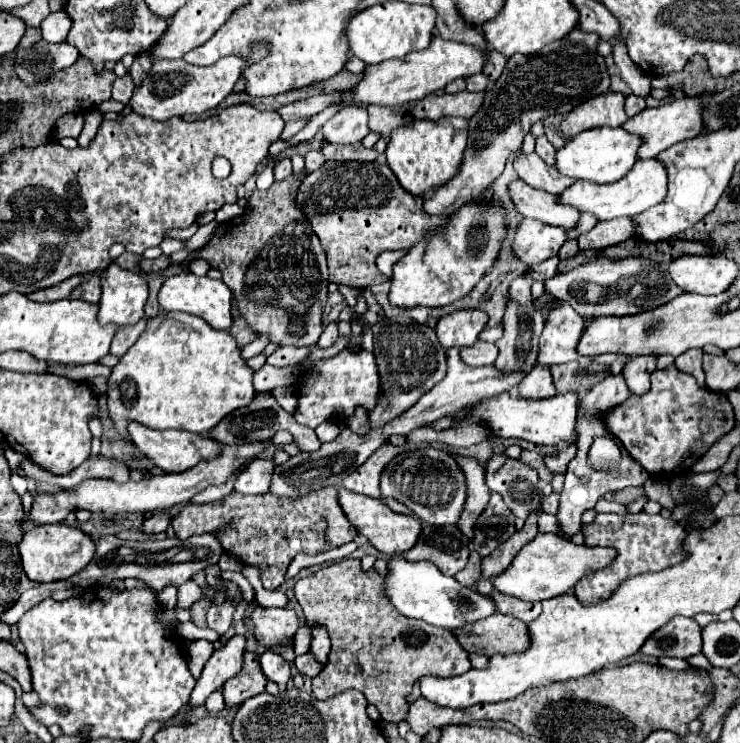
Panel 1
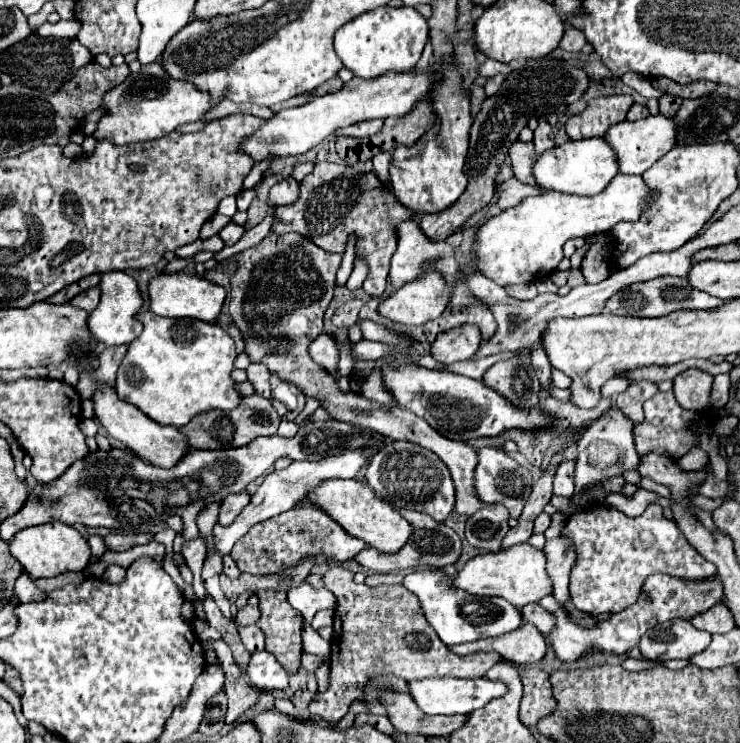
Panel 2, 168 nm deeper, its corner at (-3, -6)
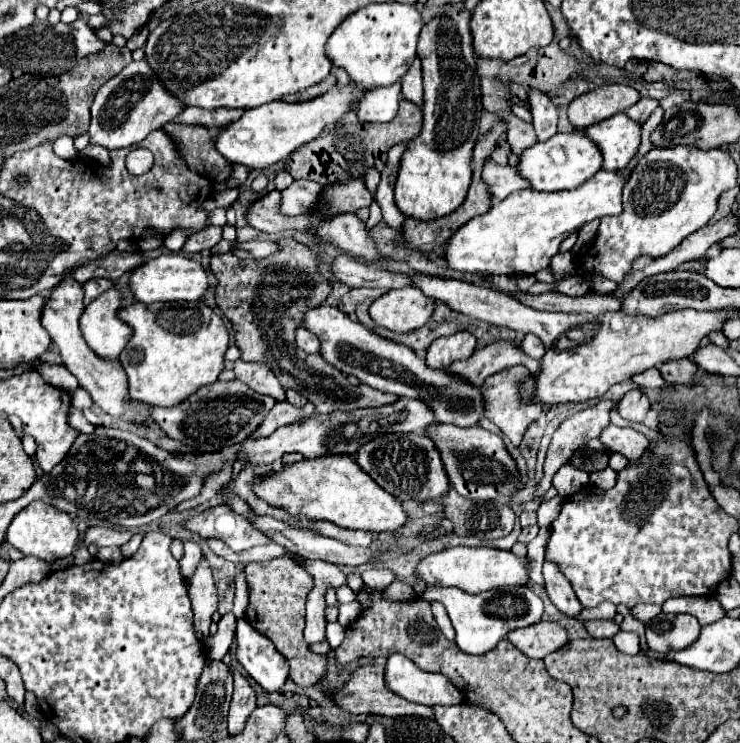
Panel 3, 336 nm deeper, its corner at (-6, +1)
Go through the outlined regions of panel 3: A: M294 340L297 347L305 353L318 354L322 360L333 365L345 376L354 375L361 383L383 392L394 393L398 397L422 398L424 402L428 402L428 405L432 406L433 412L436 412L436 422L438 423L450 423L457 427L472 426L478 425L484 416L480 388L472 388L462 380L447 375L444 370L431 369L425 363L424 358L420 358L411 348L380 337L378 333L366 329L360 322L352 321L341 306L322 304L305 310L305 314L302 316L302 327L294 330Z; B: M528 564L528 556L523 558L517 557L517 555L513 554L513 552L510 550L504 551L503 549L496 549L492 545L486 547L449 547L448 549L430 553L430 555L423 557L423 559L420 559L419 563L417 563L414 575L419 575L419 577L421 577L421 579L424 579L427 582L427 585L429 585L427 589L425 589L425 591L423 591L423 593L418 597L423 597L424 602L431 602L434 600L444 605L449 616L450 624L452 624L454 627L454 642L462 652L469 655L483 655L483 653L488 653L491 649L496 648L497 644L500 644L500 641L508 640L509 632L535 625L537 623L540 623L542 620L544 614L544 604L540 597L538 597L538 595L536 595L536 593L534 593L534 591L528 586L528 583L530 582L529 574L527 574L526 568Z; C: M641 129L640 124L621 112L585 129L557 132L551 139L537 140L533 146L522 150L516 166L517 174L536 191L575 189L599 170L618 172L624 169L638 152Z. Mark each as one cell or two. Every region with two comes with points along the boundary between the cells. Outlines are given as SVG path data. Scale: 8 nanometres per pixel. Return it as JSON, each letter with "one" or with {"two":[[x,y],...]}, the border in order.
{"A":{"two":[[301,327],[306,328],[317,337],[318,353]]},"B":{"two":[[527,585],[505,585],[476,593],[452,586],[429,586]]},"C":{"two":[[581,130],[598,148],[601,154],[601,169]]}}

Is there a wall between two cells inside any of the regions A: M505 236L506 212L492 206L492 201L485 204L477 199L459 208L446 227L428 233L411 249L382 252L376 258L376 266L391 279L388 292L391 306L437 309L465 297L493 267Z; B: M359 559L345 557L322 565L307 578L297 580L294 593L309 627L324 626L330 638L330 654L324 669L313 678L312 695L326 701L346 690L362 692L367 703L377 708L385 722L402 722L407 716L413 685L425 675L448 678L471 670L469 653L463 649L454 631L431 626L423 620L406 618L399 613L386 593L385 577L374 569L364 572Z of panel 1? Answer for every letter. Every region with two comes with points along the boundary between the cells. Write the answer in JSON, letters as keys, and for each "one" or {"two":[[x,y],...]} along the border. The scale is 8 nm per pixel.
{"A":{"two":[[408,249],[392,266],[391,279]]},"B":"one"}

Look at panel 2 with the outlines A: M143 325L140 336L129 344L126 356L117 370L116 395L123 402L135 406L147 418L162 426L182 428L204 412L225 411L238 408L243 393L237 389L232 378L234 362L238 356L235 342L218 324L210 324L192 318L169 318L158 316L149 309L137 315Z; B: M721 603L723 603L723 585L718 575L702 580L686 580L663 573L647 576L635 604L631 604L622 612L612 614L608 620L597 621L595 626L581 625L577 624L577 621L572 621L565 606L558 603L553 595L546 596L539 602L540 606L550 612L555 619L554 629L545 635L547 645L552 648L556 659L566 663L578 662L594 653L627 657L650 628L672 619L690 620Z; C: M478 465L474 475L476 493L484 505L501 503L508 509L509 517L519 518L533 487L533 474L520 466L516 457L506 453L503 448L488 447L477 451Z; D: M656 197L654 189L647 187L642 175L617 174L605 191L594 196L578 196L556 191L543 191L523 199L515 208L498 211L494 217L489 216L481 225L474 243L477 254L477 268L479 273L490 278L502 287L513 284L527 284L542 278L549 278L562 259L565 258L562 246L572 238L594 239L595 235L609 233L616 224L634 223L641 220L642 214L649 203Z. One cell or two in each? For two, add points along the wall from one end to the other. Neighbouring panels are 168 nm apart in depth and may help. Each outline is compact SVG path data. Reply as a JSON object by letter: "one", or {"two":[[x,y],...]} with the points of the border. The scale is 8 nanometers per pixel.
{"A":"one","B":"one","C":"one","D":"one"}

